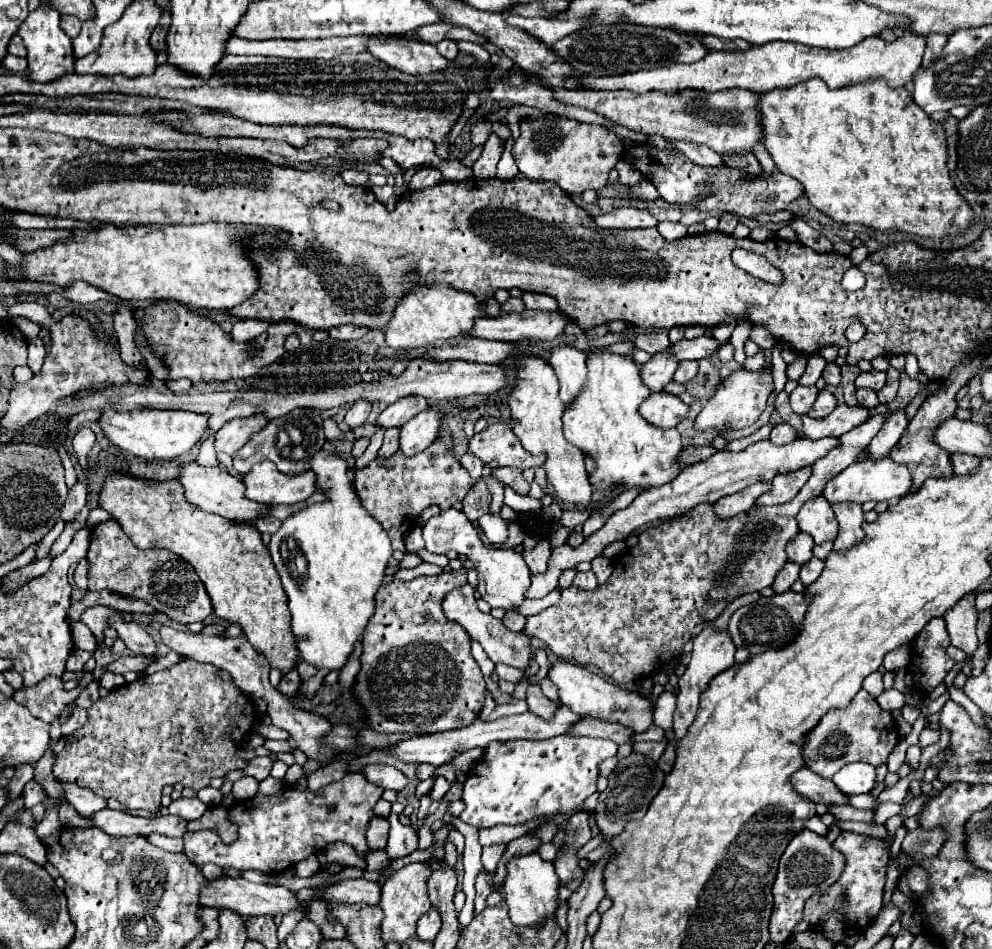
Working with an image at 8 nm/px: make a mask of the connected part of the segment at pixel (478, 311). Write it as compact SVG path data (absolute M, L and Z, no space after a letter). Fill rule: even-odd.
M417 286L397 304L395 314L387 326L385 340L391 348L425 348L437 340L451 340L463 336L471 330L475 318L487 316L485 304L479 302L473 294L453 290L451 286Z

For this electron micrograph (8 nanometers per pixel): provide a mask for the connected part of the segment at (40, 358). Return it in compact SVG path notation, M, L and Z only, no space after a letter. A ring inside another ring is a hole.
M36 337L34 339L28 340L27 365L34 374L41 370L46 355L47 352L44 346L44 342L41 338Z

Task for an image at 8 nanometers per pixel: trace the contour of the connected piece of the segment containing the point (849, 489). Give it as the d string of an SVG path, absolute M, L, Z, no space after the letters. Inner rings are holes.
M883 458L877 462L871 460L857 460L855 464L851 464L849 468L845 468L843 472L837 474L837 478L831 478L831 482L827 482L827 486L823 488L823 496L827 498L827 502L839 504L839 502L893 502L899 500L907 490L911 488L911 474L907 470L907 466L903 464L895 464L891 458Z

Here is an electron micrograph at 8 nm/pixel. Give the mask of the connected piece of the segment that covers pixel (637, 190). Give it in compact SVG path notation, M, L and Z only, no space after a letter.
M641 180L629 192L629 198L641 198L641 200L655 200L657 196L659 196L659 192L655 190L655 186L649 180Z

